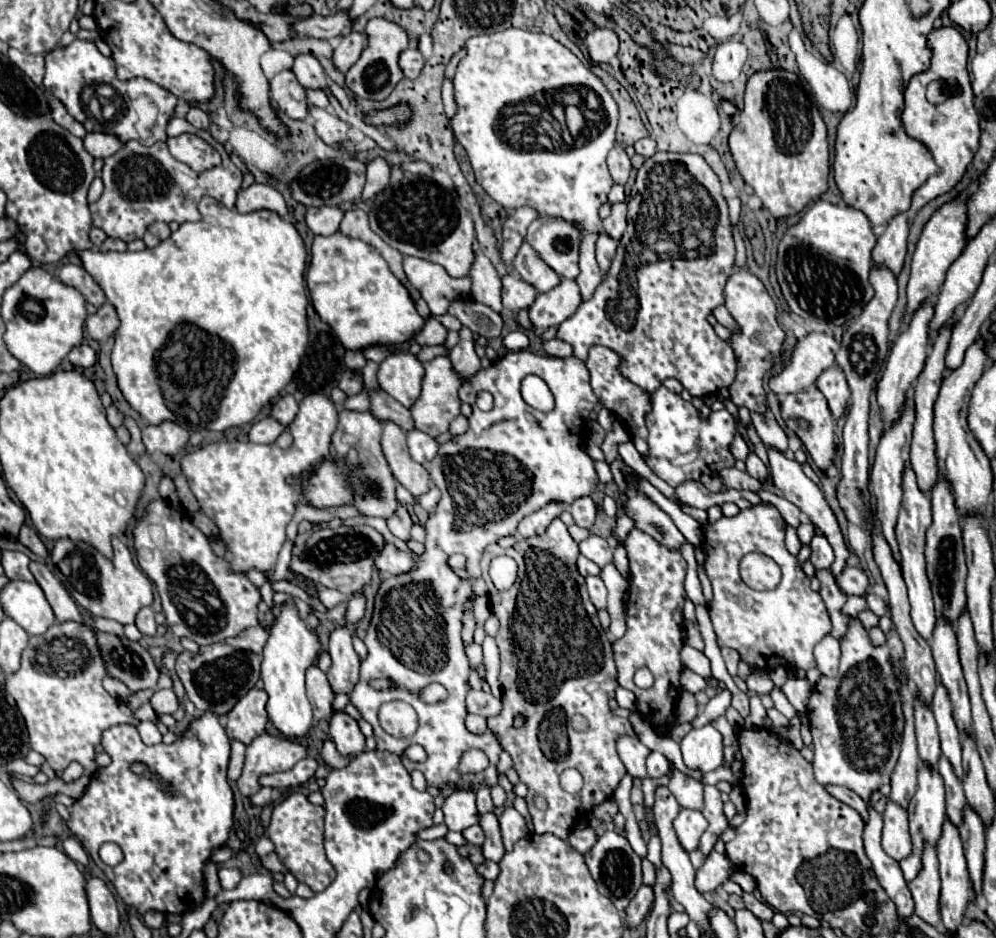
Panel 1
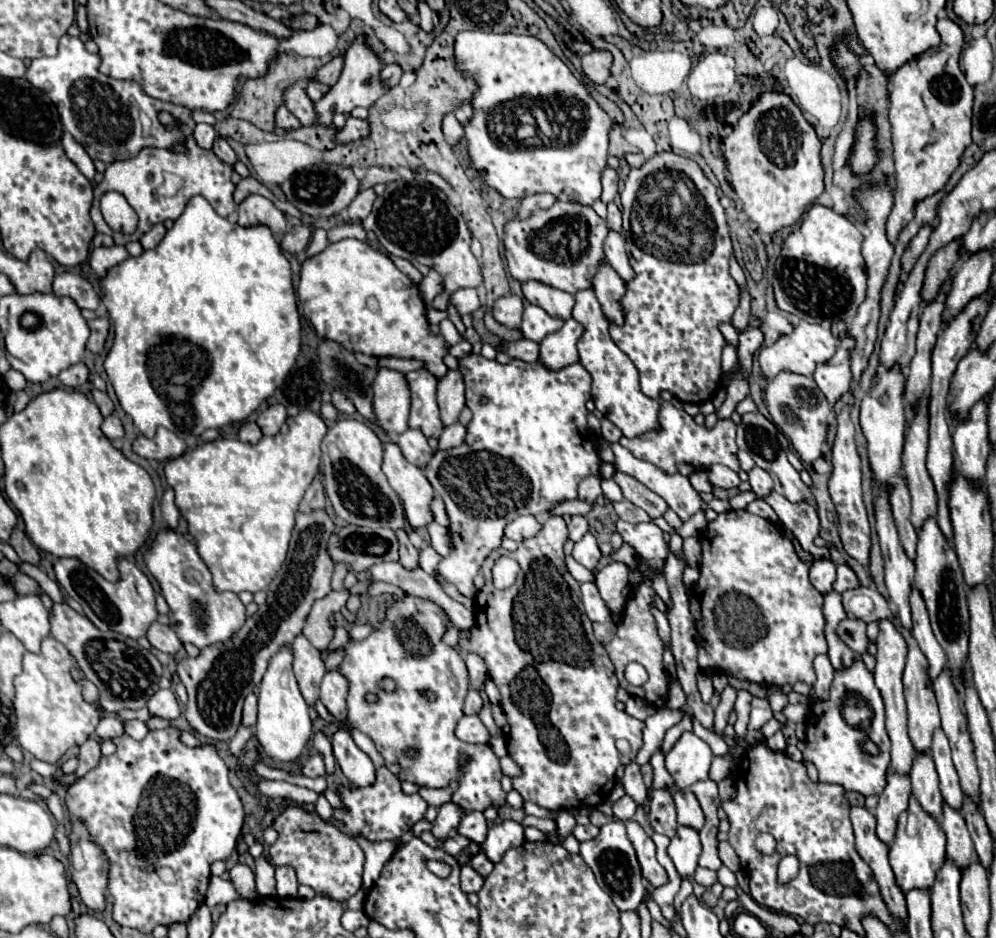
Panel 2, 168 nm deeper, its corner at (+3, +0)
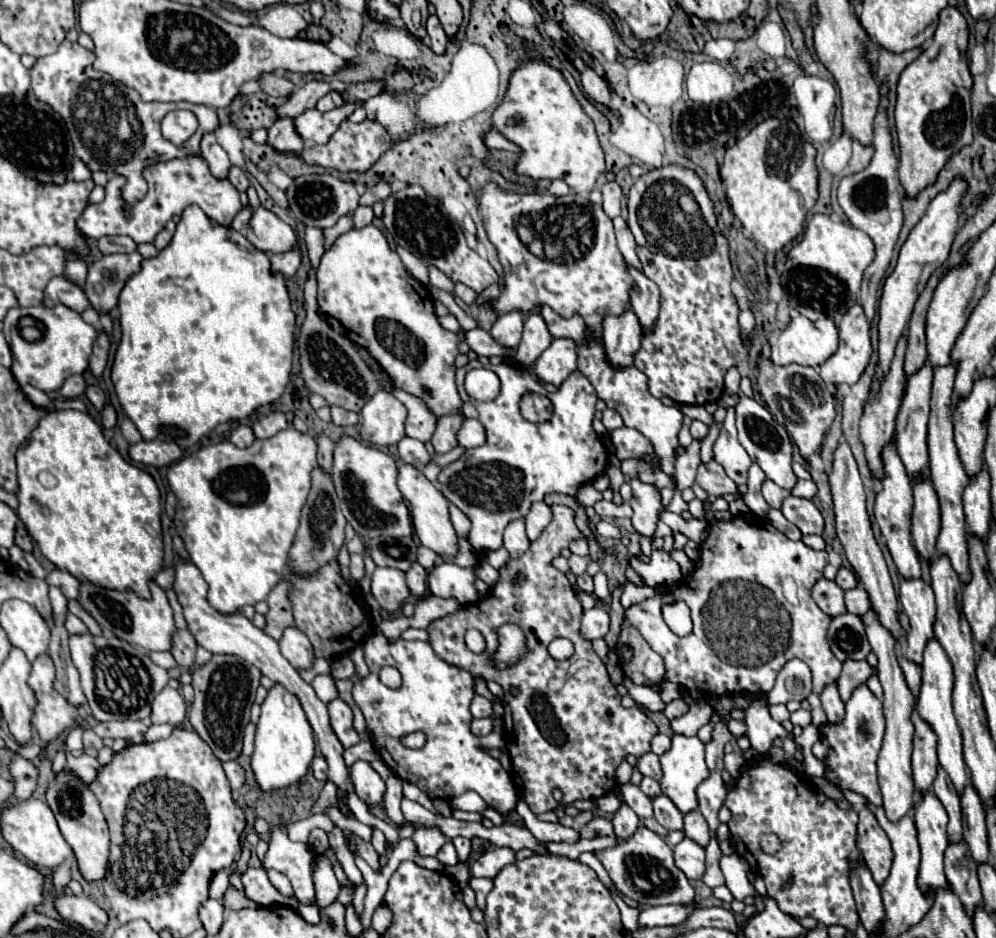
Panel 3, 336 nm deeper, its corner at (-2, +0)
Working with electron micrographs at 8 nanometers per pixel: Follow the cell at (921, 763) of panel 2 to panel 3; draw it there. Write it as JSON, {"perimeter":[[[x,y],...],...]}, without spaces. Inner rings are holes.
{"perimeter":[[[933,791],[921,793],[915,803],[915,825],[919,831],[921,845],[921,869],[919,869],[919,885],[921,889],[939,889],[945,887],[947,879],[943,873],[943,851],[949,843],[947,839],[947,813],[933,797]]]}

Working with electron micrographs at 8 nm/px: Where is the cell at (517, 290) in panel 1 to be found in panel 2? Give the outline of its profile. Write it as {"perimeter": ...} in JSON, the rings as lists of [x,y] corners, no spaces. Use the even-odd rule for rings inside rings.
{"perimeter":[[[516,295],[500,297],[500,301],[496,301],[496,305],[492,307],[492,315],[500,325],[508,329],[518,329],[522,319],[522,299]]]}

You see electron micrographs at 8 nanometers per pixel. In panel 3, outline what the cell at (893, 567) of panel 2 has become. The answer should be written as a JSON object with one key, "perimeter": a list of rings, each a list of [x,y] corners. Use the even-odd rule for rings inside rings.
{"perimeter":[[[901,577],[899,601],[911,623],[911,629],[907,633],[907,659],[921,665],[923,647],[927,641],[933,639],[933,621],[935,621],[933,591],[927,589],[927,583],[923,579],[905,581]]]}

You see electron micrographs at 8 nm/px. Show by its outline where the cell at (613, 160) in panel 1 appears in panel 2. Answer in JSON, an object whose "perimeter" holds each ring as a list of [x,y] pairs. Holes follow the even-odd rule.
{"perimeter":[[[610,167],[602,173],[602,201],[608,205],[618,197],[618,173]]]}

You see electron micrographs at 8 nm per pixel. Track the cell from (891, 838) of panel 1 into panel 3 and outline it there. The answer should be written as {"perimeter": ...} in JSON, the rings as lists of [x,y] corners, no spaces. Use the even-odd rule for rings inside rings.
{"perimeter":[[[871,609],[861,617],[867,629],[867,639],[871,643],[873,653],[879,659],[877,665],[877,675],[883,685],[883,711],[887,719],[887,731],[883,739],[883,747],[879,753],[877,761],[877,771],[879,771],[879,787],[883,793],[883,809],[889,821],[899,821],[903,815],[907,815],[913,809],[913,799],[915,799],[915,785],[913,785],[913,769],[911,769],[911,751],[913,751],[913,723],[911,723],[911,705],[913,705],[913,695],[905,683],[905,677],[901,673],[901,667],[895,659],[893,647],[895,647],[895,637],[881,627],[877,621],[875,611]]]}

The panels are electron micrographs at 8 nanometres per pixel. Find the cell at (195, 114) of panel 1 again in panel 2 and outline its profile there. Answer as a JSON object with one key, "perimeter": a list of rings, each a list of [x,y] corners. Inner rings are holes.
{"perimeter":[[[198,123],[196,129],[194,129],[194,139],[196,139],[196,143],[198,143],[202,149],[212,149],[214,139],[216,139],[216,131],[214,131],[212,125]]]}

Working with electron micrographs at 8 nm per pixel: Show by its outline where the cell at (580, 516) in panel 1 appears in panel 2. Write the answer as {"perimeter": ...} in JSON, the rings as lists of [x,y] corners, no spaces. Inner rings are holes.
{"perimeter":[[[574,515],[572,521],[570,521],[570,525],[568,525],[568,539],[574,541],[574,543],[578,543],[586,535],[586,531],[588,531],[586,517],[584,515]]]}

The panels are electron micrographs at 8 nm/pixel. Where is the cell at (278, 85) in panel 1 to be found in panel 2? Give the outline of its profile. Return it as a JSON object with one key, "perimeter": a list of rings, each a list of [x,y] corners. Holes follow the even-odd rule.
{"perimeter":[[[282,105],[276,111],[276,127],[278,129],[298,129],[300,121],[296,121],[296,117],[292,117],[292,113],[288,113],[288,109],[284,109]]]}

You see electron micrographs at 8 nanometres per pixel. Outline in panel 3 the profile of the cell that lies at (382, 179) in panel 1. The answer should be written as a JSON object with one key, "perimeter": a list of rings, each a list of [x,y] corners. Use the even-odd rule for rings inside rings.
{"perimeter":[[[359,205],[359,207],[355,209],[355,213],[353,213],[353,221],[355,221],[355,227],[359,229],[359,227],[365,227],[365,225],[369,225],[369,223],[373,221],[373,217],[375,217],[375,213],[373,213],[373,209],[371,209],[371,207]]]}

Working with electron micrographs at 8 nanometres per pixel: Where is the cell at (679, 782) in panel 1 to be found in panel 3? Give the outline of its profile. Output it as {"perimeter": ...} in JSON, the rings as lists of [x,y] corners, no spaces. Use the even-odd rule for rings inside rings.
{"perimeter":[[[695,809],[693,813],[685,813],[685,835],[689,839],[693,839],[695,843],[699,843],[701,847],[707,847],[711,835],[709,835],[709,827],[705,817],[701,817],[701,813]]]}

